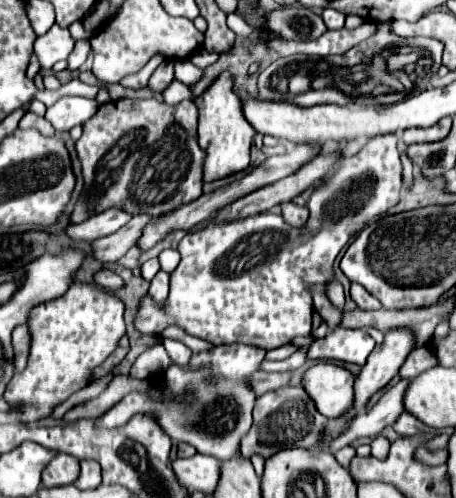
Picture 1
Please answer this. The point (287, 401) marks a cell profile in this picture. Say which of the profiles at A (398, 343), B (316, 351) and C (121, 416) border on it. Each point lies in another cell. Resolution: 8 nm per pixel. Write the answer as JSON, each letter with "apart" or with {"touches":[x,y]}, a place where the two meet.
{"A":{"touches":[323,429]},"B":"apart","C":{"touches":[251,424]}}

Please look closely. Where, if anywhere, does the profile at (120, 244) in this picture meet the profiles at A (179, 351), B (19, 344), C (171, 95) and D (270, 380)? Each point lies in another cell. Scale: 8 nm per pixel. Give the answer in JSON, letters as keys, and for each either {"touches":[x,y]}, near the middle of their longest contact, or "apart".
{"A":"apart","B":"apart","C":"apart","D":"apart"}

